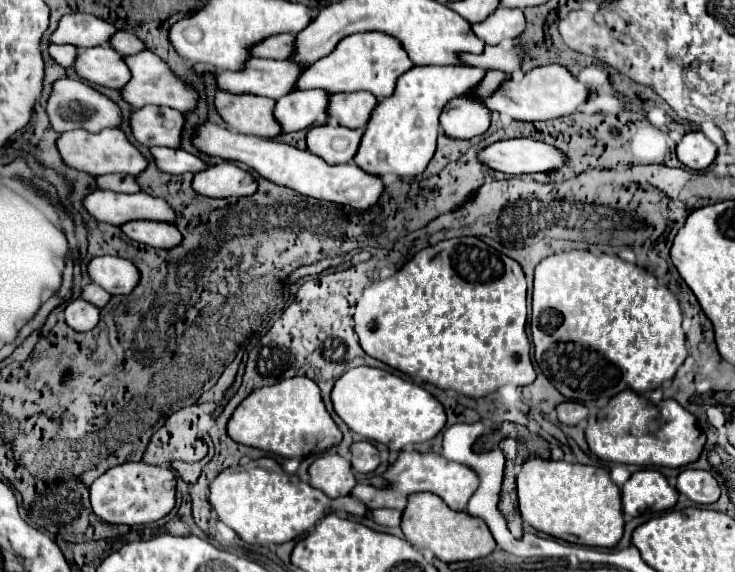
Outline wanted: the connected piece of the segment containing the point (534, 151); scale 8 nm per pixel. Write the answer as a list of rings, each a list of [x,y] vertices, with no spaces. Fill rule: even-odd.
[[[513,138],[501,140],[485,150],[481,150],[479,160],[489,168],[505,174],[535,174],[535,172],[555,172],[567,164],[567,156],[545,142],[533,138]]]

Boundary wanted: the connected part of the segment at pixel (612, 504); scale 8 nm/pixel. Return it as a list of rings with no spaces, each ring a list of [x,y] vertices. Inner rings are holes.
[[[531,458],[517,474],[517,494],[523,520],[549,536],[593,548],[613,548],[623,536],[621,490],[603,468]]]

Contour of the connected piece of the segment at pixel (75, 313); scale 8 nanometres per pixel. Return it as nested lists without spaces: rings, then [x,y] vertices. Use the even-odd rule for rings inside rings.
[[[81,298],[71,300],[63,312],[65,322],[77,330],[77,332],[87,332],[97,326],[99,322],[99,308],[91,306],[91,302],[85,302]]]

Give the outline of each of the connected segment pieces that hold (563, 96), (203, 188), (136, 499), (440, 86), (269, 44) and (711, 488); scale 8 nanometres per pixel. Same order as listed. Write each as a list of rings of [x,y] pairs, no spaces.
[[[549,64],[549,66],[533,68],[521,80],[515,80],[515,78],[503,80],[499,84],[499,90],[495,90],[487,98],[487,110],[507,114],[513,120],[537,122],[537,120],[551,120],[551,118],[559,118],[565,114],[573,114],[577,110],[577,106],[585,104],[587,96],[589,96],[587,86],[577,82],[569,74],[567,68],[563,68],[559,64]]]
[[[221,162],[193,176],[193,190],[207,198],[251,196],[257,190],[253,176],[233,162]]]
[[[125,462],[91,484],[93,512],[109,524],[147,524],[161,520],[175,506],[175,474],[169,468],[149,466],[145,462]]]
[[[413,66],[399,78],[393,96],[381,100],[373,110],[353,162],[375,176],[385,176],[389,172],[397,176],[421,174],[435,152],[443,106],[453,98],[475,94],[485,72],[483,68],[471,66]]]
[[[275,34],[271,38],[265,38],[251,50],[251,56],[255,58],[273,58],[273,60],[287,60],[293,54],[293,34]]]
[[[683,470],[677,476],[677,490],[685,494],[695,504],[713,504],[719,500],[719,484],[717,480],[705,470]]]

